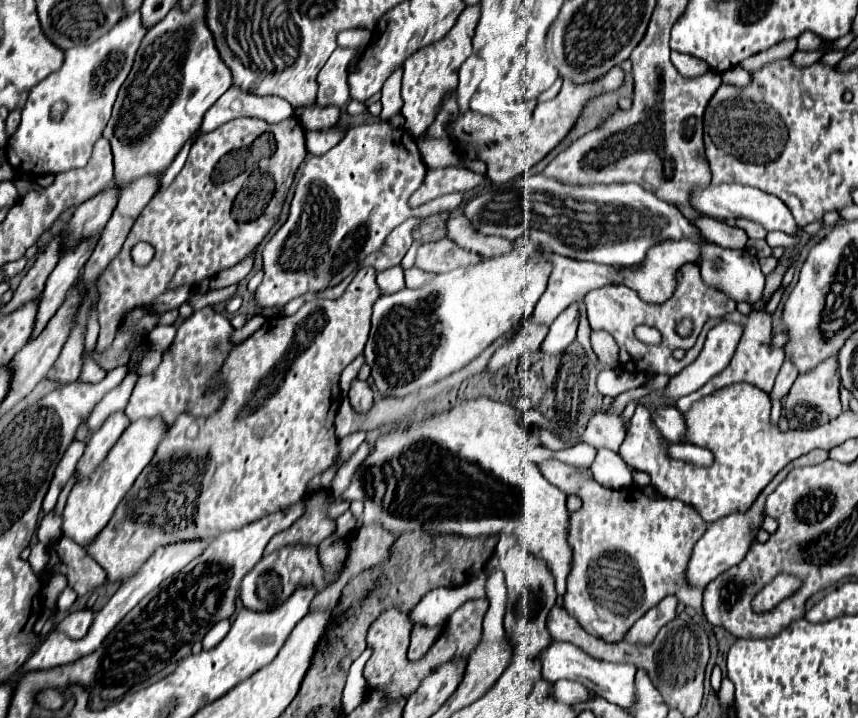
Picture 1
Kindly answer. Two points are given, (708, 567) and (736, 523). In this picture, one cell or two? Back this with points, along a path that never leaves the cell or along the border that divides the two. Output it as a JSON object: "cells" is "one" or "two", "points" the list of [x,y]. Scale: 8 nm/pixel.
{"cells":"one","points":[[729,544]]}

